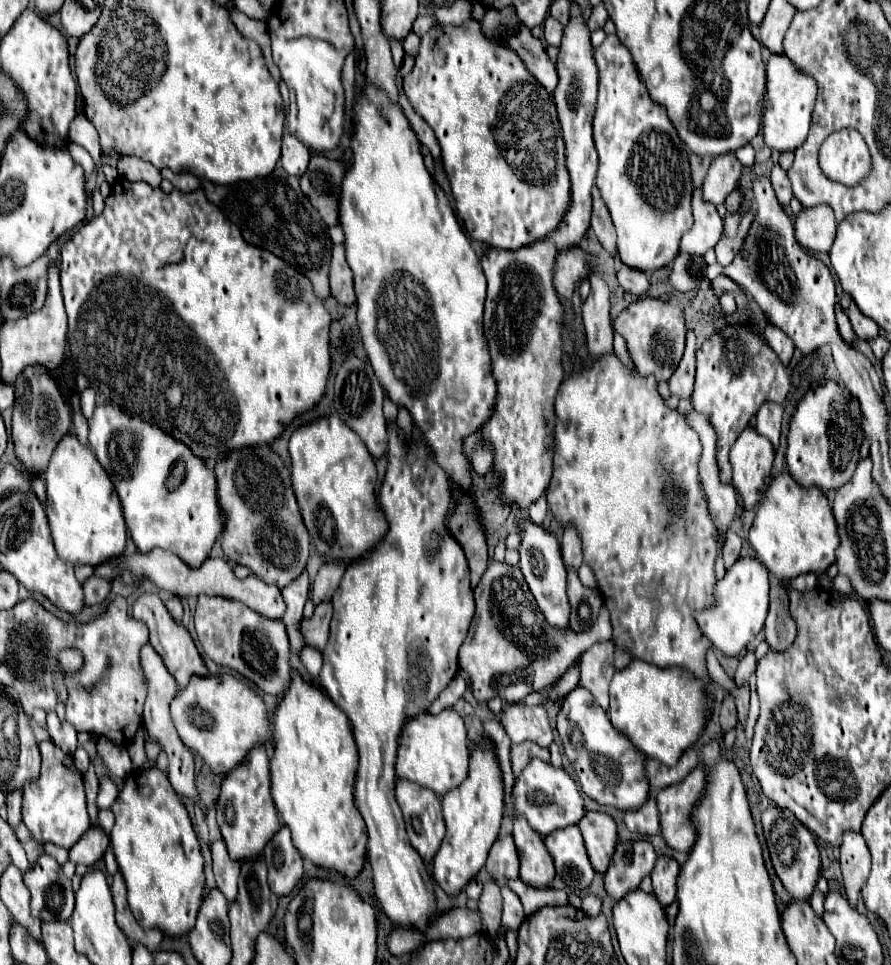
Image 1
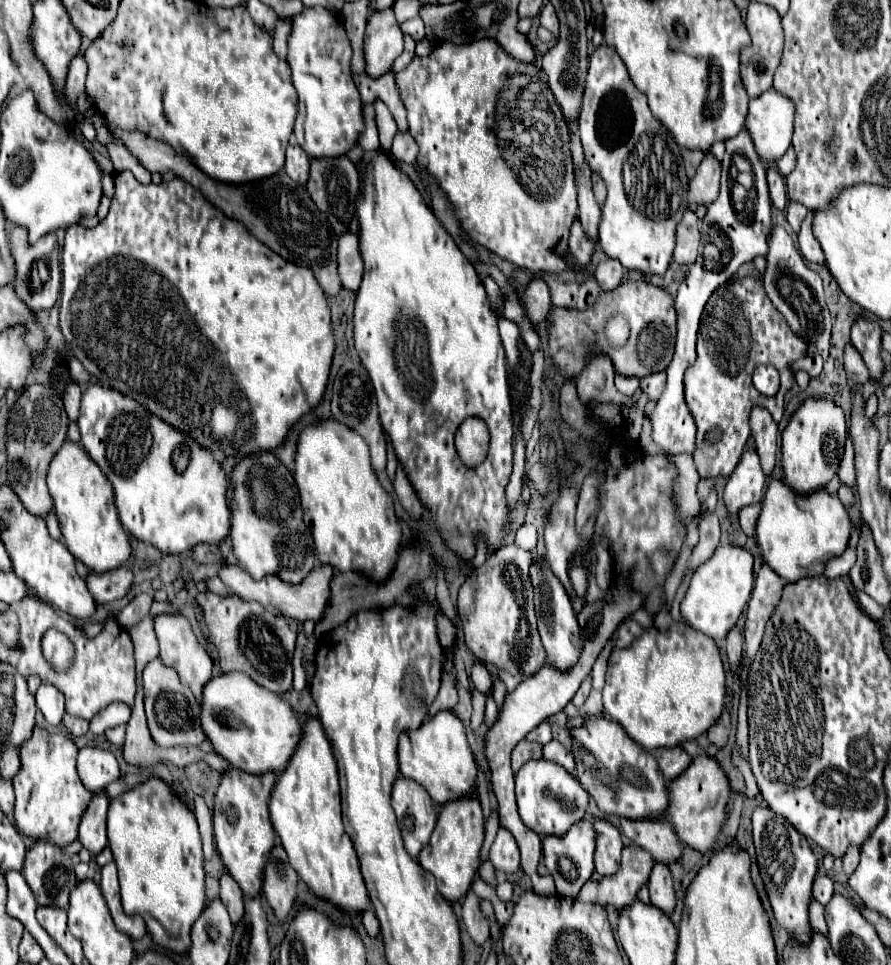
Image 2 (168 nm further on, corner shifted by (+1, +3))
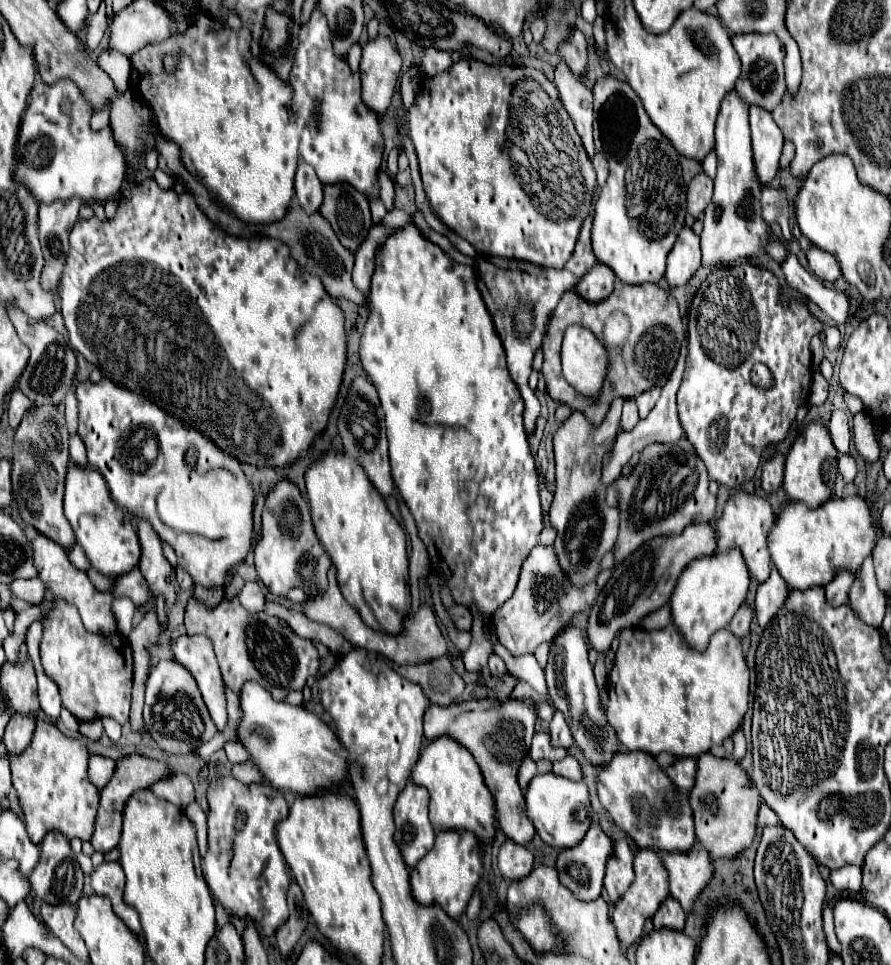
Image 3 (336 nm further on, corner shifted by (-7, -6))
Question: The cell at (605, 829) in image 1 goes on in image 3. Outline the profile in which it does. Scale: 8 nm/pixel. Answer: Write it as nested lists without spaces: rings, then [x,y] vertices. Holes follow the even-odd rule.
[[[626,839],[616,841],[614,855],[608,861],[606,877],[604,877],[604,887],[606,887],[608,897],[610,897],[612,903],[616,903],[634,881],[632,859],[634,859],[634,855],[632,855]]]

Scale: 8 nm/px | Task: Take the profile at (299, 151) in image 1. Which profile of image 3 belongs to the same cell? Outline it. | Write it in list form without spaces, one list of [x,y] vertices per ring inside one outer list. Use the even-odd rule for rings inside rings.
[[[300,163],[296,171],[296,199],[306,213],[316,213],[322,205],[322,183],[306,163]]]

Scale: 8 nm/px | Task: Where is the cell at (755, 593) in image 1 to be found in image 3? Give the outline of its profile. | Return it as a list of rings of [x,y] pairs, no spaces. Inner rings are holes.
[[[738,549],[690,561],[690,565],[686,565],[684,571],[680,573],[668,603],[674,627],[680,631],[680,635],[692,649],[704,651],[710,637],[718,629],[728,627],[730,617],[734,617],[740,603],[746,599],[748,587],[750,587],[750,573]]]

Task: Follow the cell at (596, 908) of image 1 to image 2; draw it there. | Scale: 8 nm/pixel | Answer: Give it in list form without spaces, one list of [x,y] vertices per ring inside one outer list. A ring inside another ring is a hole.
[[[626,846],[622,850],[622,862],[614,876],[598,881],[589,880],[580,890],[577,899],[592,904],[610,904],[618,910],[632,904],[638,888],[648,882],[654,858],[640,846]]]

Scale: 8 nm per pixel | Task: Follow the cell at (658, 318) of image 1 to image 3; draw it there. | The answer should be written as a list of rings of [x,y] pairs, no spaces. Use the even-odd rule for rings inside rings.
[[[616,281],[614,291],[608,299],[598,301],[598,303],[590,303],[584,301],[582,297],[578,297],[574,291],[566,291],[560,297],[560,303],[556,307],[552,325],[550,325],[550,333],[544,335],[542,341],[542,353],[544,353],[544,363],[542,363],[542,375],[546,381],[546,391],[552,399],[568,405],[570,409],[582,411],[584,417],[592,423],[598,425],[604,421],[612,399],[622,397],[622,399],[634,399],[636,395],[652,389],[652,387],[662,387],[676,361],[680,355],[680,347],[684,341],[684,325],[682,325],[682,317],[676,305],[676,299],[672,297],[672,293],[656,283],[644,283],[644,285],[626,285]],[[614,311],[622,311],[628,319],[630,319],[630,337],[628,341],[620,347],[618,353],[614,353],[610,357],[610,369],[608,369],[608,377],[604,383],[604,391],[600,395],[600,399],[596,403],[590,403],[586,399],[582,399],[582,395],[578,395],[566,381],[562,375],[562,367],[560,367],[560,345],[562,345],[562,335],[566,331],[568,325],[584,325],[586,329],[594,331],[596,337],[602,337],[602,329],[604,329],[604,321],[608,315],[612,315]]]

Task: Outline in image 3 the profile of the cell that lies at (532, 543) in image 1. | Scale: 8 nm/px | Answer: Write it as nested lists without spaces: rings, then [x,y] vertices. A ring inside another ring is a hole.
[[[566,627],[564,633],[560,633],[554,639],[544,673],[546,673],[546,685],[552,699],[552,707],[564,713],[570,733],[574,737],[574,743],[580,747],[584,759],[592,767],[606,765],[606,761],[610,761],[620,751],[620,741],[614,733],[614,727],[606,719],[602,699],[600,699],[600,689],[594,681],[592,665],[588,661],[586,643],[580,629]]]

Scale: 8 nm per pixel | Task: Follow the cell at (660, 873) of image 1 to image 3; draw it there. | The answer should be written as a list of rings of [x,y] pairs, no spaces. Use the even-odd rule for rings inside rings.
[[[668,897],[660,909],[656,911],[656,915],[652,917],[654,929],[674,929],[674,931],[682,931],[684,923],[686,923],[686,913],[682,911],[682,907],[678,905],[678,901],[674,901],[674,897]]]

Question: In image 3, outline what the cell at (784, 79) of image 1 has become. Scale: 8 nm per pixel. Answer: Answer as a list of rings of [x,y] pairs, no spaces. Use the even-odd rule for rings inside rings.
[[[750,107],[750,129],[752,129],[752,159],[758,183],[768,185],[778,173],[780,153],[784,145],[784,135],[774,123],[772,115],[764,109]]]

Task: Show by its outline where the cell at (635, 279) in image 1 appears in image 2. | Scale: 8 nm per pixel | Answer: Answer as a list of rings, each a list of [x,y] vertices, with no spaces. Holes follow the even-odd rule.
[[[618,260],[600,262],[596,268],[596,280],[604,290],[612,290],[624,280],[624,266]]]

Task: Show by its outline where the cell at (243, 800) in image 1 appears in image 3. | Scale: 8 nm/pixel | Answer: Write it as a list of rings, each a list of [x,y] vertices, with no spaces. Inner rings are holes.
[[[220,777],[208,787],[208,853],[202,857],[202,875],[226,913],[252,919],[270,937],[288,917],[286,893],[290,873],[276,845],[276,825],[288,815],[284,793],[268,783],[244,785],[234,777]]]

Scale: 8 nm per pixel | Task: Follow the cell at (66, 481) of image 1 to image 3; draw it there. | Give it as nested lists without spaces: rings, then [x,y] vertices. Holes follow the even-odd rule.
[[[68,465],[64,513],[92,567],[100,573],[118,577],[138,565],[140,543],[136,539],[136,529],[132,529],[130,523],[124,523],[126,513],[114,503],[106,489],[106,481],[102,481],[102,475],[96,469],[78,469],[76,465]]]

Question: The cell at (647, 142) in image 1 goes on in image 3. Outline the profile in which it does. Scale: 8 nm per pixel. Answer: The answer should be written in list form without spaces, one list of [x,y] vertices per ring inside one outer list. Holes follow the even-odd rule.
[[[612,75],[602,77],[602,79],[596,81],[592,93],[594,93],[594,145],[604,153],[604,157],[610,163],[610,173],[608,173],[606,185],[600,189],[600,193],[596,197],[596,203],[594,203],[594,219],[592,219],[592,249],[594,249],[594,255],[596,255],[598,263],[608,265],[622,283],[630,283],[630,285],[660,283],[662,273],[666,271],[666,253],[670,253],[680,229],[684,227],[684,217],[686,217],[686,185],[682,181],[682,167],[678,163],[678,153],[670,145],[670,141],[658,131],[658,127],[648,119],[648,115],[646,115],[646,111],[642,107],[642,101],[638,99],[638,95],[630,89],[630,85],[626,81],[620,81],[620,79],[612,77]]]

